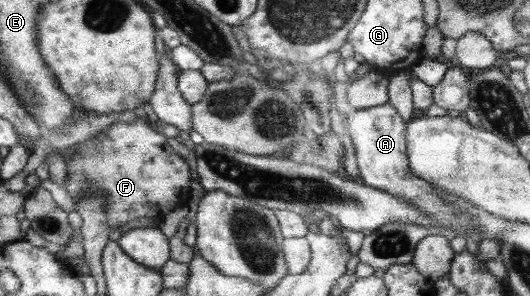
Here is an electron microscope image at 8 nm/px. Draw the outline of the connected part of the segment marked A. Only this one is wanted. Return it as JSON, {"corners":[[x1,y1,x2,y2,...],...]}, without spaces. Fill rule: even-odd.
{"corners":[[389,102,365,109,347,110,347,118,347,133,354,143,359,175,365,185,388,191,391,195,410,201,420,211,428,213,437,226,451,229,458,236,482,240,476,232,478,225,467,214,458,214,453,206,446,204,434,194,434,189,428,181,417,177,410,170,406,149,407,124]]}

